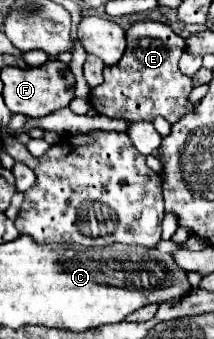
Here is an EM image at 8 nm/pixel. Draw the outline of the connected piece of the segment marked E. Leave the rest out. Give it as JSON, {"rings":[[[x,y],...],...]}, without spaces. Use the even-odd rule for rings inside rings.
{"rings":[[[142,20],[126,30],[126,52],[116,66],[104,68],[104,82],[90,92],[90,106],[108,118],[124,118],[128,122],[148,120],[156,116],[166,118],[170,124],[178,122],[184,114],[192,112],[196,104],[188,100],[192,92],[192,78],[184,76],[178,68],[184,38],[174,34],[168,24]]]}

